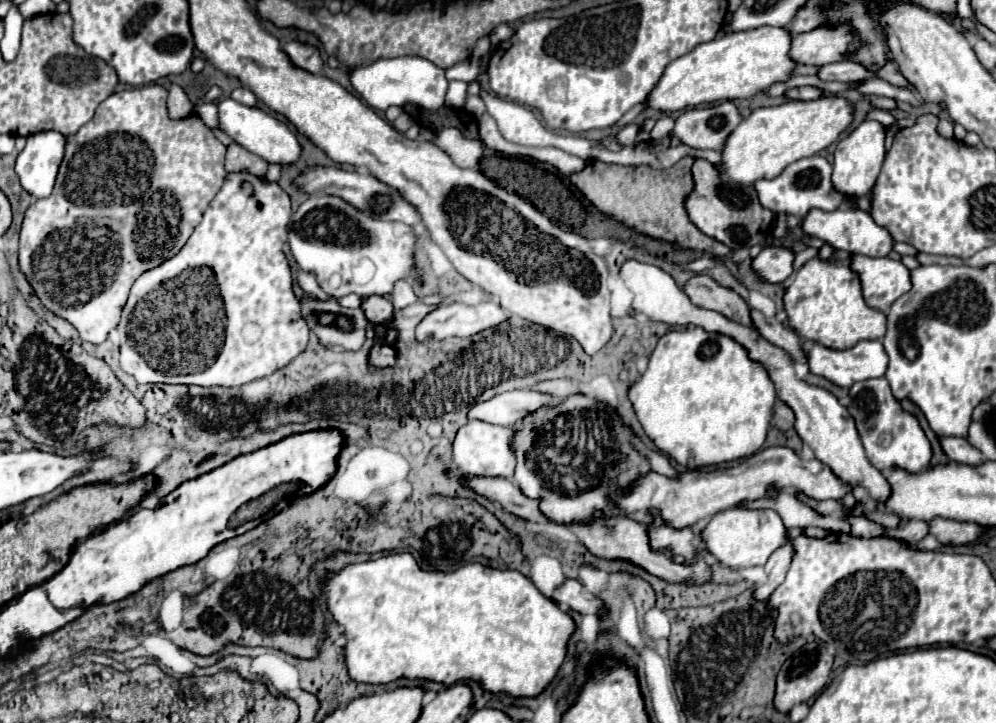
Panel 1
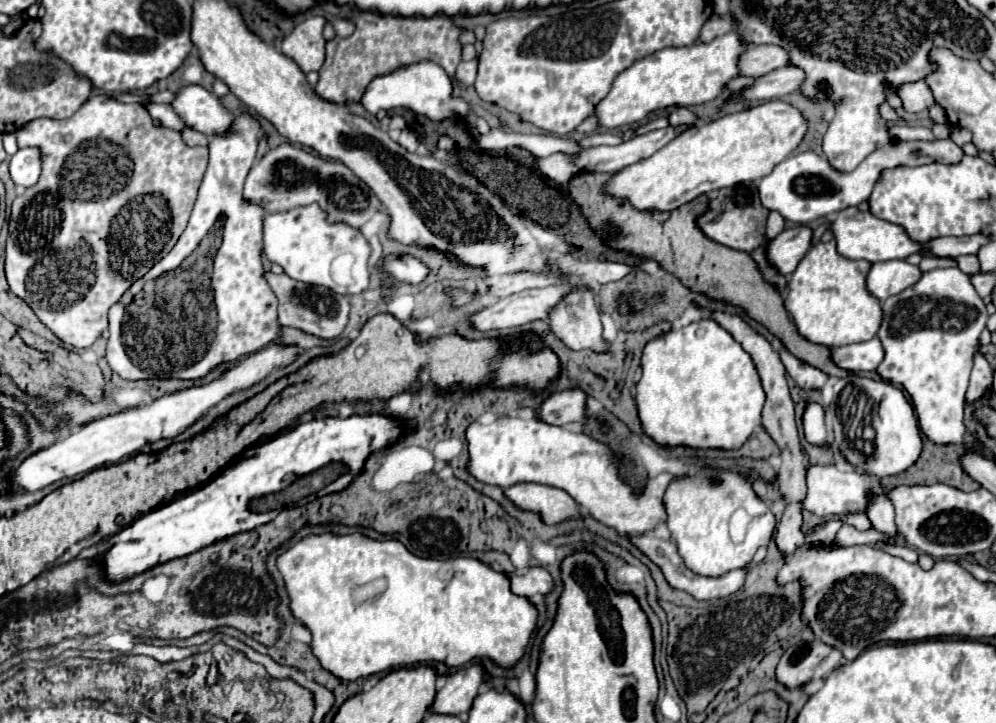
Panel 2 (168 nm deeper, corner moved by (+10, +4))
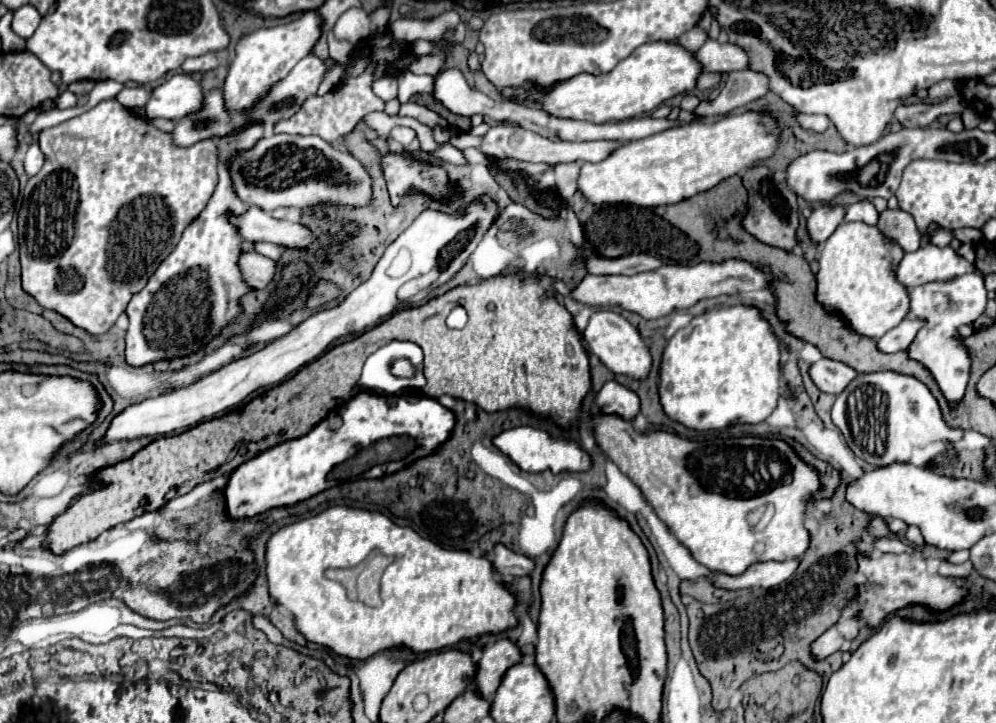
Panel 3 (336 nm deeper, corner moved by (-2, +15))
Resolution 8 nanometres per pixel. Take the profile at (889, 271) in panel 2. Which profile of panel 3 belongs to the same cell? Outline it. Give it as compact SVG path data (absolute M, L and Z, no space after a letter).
M928 243L918 251L904 255L896 269L896 277L906 287L918 287L932 281L952 281L970 271L974 271L974 265L952 247L936 247Z

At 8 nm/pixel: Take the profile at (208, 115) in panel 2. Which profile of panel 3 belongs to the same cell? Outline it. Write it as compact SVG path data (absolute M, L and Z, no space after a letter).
M178 73L150 91L150 99L144 109L148 117L180 119L200 109L202 99L204 91L200 83L186 73Z

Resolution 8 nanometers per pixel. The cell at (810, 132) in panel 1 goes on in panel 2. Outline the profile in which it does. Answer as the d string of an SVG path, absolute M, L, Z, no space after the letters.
M782 100L726 114L704 126L692 126L654 156L622 168L608 182L608 192L628 198L638 210L672 210L700 194L768 176L804 140L808 118Z

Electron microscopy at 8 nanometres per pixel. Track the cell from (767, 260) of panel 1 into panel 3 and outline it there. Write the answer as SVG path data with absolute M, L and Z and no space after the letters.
M820 205L808 217L808 231L814 243L824 243L836 227L844 221L846 209L842 205Z

